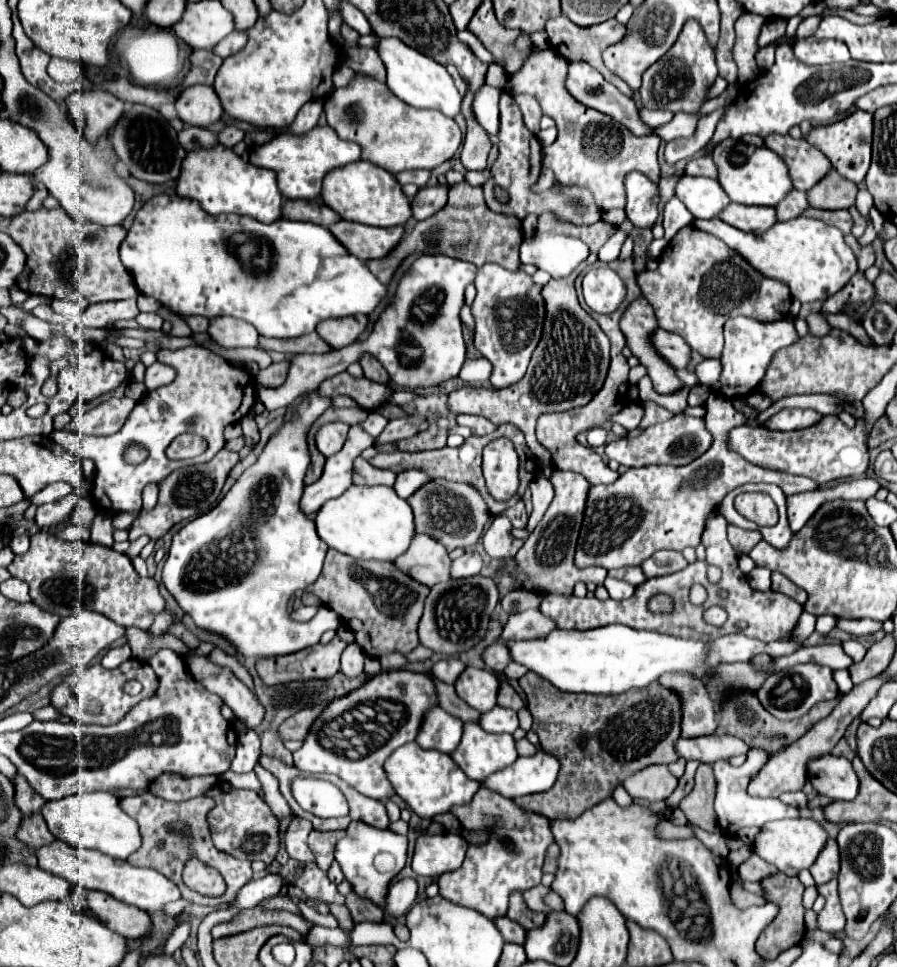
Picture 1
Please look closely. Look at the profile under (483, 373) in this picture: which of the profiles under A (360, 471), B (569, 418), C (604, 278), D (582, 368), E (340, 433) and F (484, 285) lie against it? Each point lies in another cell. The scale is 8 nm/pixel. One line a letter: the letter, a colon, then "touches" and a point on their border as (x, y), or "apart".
A: apart
B: apart
C: apart
D: touches (469, 383)
E: apart
F: touches (490, 364)

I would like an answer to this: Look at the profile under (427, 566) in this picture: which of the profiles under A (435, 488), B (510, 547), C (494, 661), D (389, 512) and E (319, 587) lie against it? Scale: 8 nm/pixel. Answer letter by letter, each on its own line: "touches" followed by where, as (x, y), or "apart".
A: touches (434, 539)
B: apart
C: apart
D: touches (406, 549)
E: touches (409, 575)

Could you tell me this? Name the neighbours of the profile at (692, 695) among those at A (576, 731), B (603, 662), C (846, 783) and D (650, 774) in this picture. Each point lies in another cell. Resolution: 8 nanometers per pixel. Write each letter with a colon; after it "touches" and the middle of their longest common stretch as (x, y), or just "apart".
A: touches (678, 698)
B: touches (695, 677)
C: apart
D: apart

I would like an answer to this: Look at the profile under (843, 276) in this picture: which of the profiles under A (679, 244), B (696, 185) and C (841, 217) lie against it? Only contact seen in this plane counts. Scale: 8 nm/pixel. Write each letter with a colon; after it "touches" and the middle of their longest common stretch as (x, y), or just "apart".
A: touches (744, 259)
B: touches (706, 218)
C: touches (825, 223)

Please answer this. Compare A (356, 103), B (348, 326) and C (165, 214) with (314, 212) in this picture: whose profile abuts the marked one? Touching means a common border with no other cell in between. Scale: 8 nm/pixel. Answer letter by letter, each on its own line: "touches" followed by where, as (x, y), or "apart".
A: apart
B: apart
C: touches (304, 222)

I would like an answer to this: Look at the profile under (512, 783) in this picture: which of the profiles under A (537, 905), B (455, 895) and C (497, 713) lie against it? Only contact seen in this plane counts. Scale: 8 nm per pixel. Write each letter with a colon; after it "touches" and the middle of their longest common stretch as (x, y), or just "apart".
A: apart
B: touches (497, 792)
C: apart

